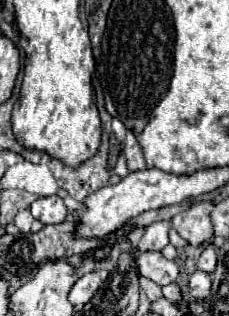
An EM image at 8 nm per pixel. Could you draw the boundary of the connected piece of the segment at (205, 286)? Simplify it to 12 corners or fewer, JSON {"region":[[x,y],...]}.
{"region":[[196,270],[190,276],[190,296],[206,300],[212,276]]}

